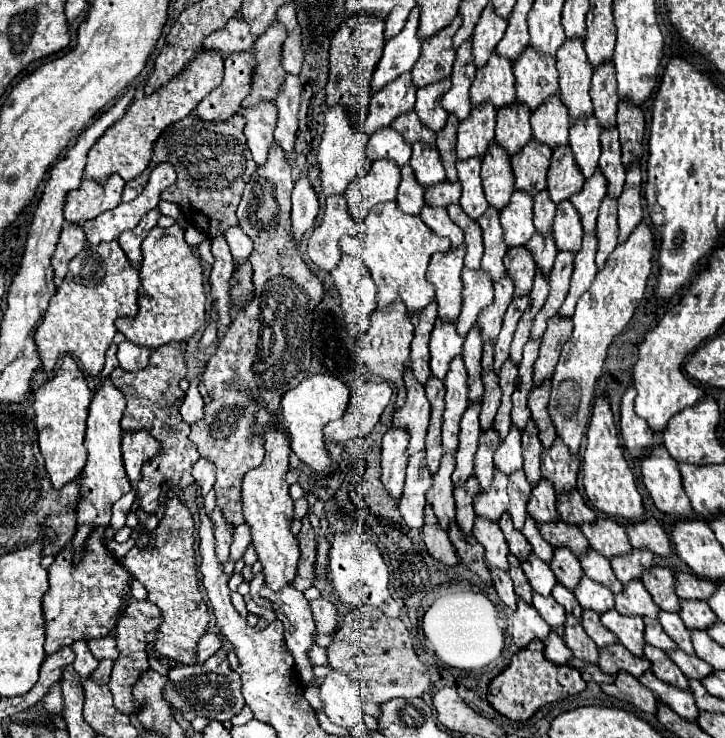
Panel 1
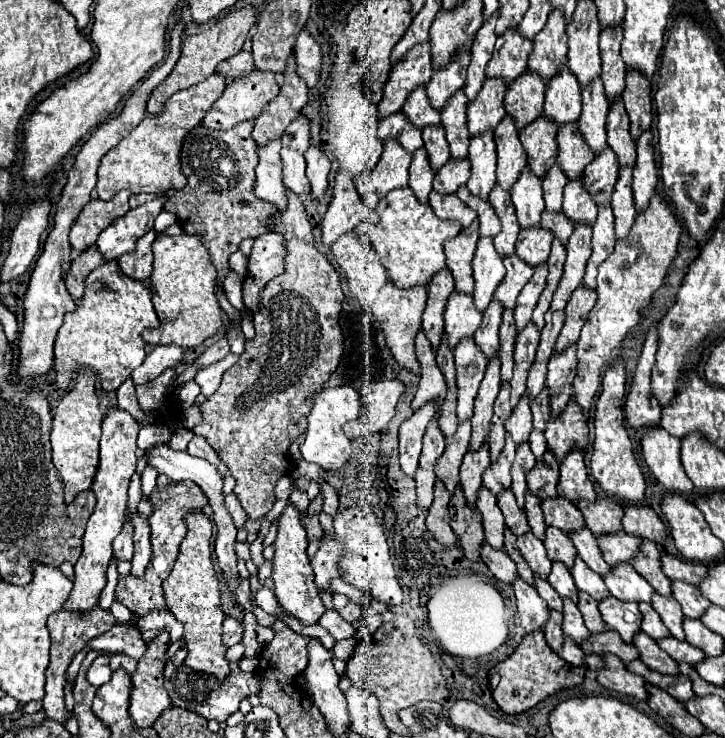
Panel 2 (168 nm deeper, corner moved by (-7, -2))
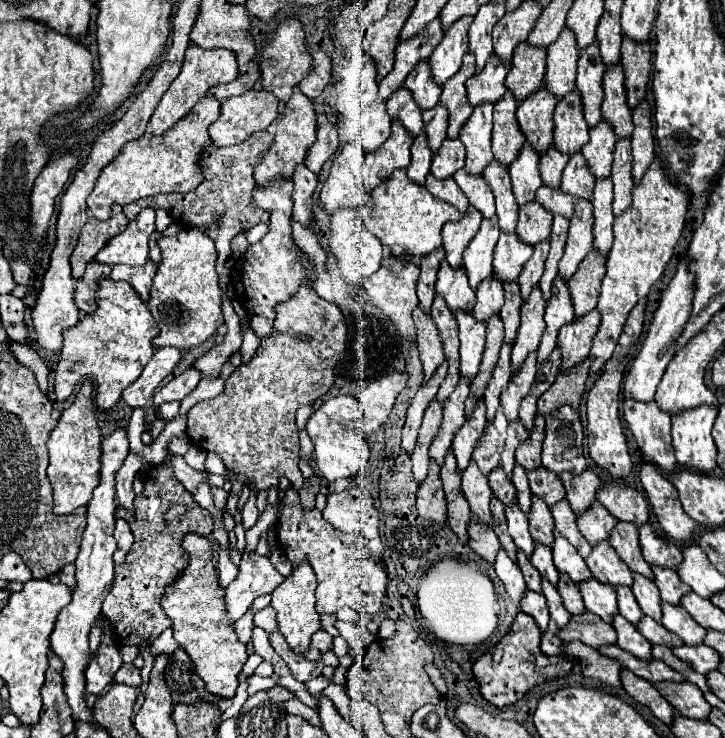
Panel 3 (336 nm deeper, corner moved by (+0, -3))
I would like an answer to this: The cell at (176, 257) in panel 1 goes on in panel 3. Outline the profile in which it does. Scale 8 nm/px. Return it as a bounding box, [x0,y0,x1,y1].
[147,228,223,350]

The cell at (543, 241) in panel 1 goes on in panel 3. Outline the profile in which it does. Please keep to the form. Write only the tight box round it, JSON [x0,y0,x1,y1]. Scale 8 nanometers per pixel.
[535,186,573,218]

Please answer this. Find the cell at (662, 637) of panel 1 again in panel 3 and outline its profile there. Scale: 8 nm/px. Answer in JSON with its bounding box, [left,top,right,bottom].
[617,586,643,624]

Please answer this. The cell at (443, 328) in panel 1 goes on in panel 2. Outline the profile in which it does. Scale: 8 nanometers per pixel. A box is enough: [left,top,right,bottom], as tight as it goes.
[444,291,482,349]

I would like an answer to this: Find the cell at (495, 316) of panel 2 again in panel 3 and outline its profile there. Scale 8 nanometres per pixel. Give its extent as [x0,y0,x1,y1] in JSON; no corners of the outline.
[473,276,503,322]

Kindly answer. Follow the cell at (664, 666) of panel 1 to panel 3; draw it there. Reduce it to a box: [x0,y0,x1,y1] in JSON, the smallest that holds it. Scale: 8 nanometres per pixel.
[613,614,651,660]

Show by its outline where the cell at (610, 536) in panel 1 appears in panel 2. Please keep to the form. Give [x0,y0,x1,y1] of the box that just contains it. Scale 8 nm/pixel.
[578,499,624,537]

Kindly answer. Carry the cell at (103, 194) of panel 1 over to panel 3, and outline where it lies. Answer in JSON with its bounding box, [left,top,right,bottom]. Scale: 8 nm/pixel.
[71,204,129,280]

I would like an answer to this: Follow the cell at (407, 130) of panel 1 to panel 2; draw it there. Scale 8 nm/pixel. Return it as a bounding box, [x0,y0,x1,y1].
[402,87,440,129]

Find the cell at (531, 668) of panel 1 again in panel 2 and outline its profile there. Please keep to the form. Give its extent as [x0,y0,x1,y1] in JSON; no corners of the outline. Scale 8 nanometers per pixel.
[488,631,586,715]

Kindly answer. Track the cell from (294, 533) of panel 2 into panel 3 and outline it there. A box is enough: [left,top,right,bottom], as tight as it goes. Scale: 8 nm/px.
[271,562,321,656]

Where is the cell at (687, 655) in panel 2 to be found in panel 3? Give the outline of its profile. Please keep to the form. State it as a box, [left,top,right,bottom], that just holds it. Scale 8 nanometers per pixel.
[637,616,683,648]

